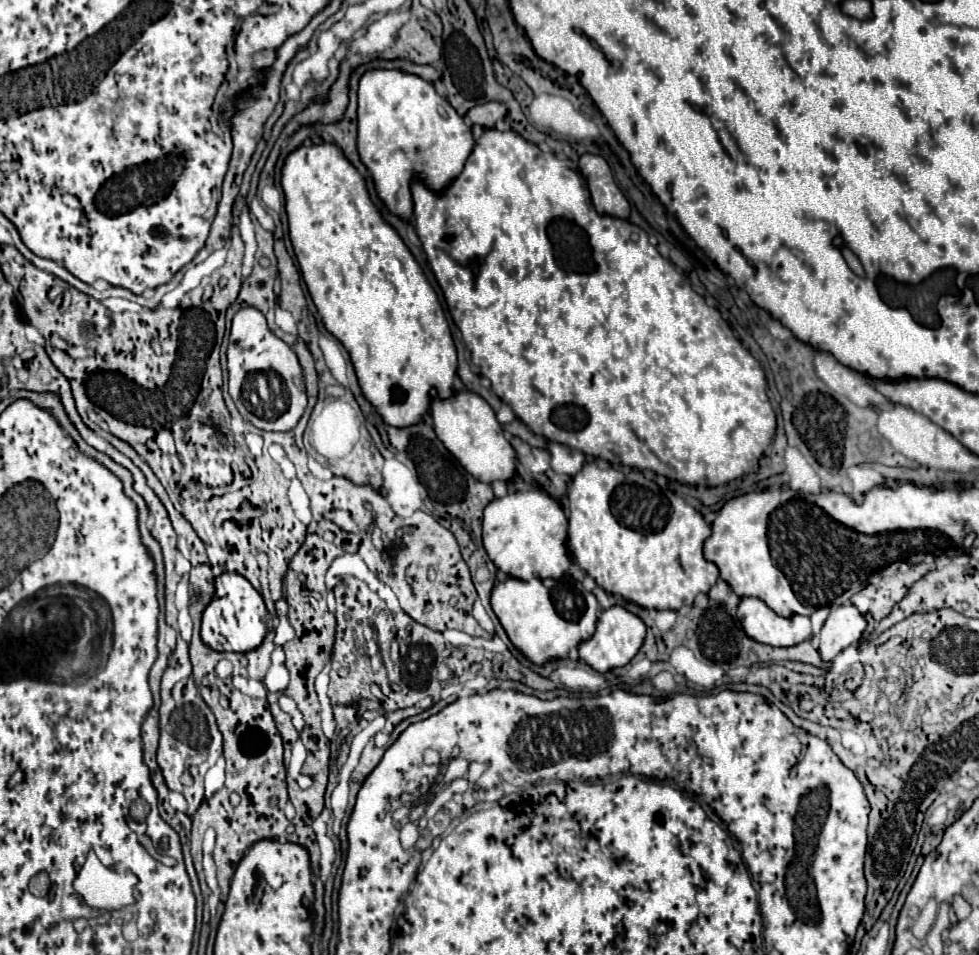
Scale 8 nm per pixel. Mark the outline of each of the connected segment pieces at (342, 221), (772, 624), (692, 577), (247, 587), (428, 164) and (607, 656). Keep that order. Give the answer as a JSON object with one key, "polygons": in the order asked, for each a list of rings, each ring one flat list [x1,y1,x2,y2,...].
{"polygons":[[[329,141,311,147,299,145,283,163,281,187,289,217,289,237,303,281,325,329,349,351,363,395,389,425,405,427,419,423,429,409,431,387,437,387,441,397,451,397,457,371,457,351,437,293,425,279,403,239,381,217,371,201,365,179,345,157,341,147]],[[743,597,737,609,745,633,765,645,791,647,811,637,811,621,805,615,781,617,757,597]],[[585,463,571,479,567,493,571,503,567,529,569,555,607,593,621,595,641,607,677,611,683,605,691,605,699,593,707,593,715,585,719,569,703,555,703,543,711,535,711,527,697,509,671,489,663,489,653,479,635,471,625,475,613,467,601,469,597,463]],[[221,573,215,581,215,595,211,603,205,607,203,617,201,617,201,639,207,643,207,647,215,651,251,651,261,645,267,625,263,617,267,615,263,597,251,587,251,583,239,575,239,573]],[[371,69,361,75,357,123,359,157,371,171,375,189,387,209,403,219,411,219,413,213,409,181,419,177,429,189,441,191,461,173,473,149,471,129,449,101,429,81,401,69]],[[615,605,601,611,597,619,597,631,589,639,579,643,579,657,595,671,605,673,609,669,627,665,643,645,643,639,645,639,645,623,625,607]]]}

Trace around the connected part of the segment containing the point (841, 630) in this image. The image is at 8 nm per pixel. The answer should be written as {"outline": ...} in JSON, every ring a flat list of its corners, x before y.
{"outline":[[851,603,831,613,819,635,819,653,825,661,831,661,839,651,857,643,867,627,865,615]]}

